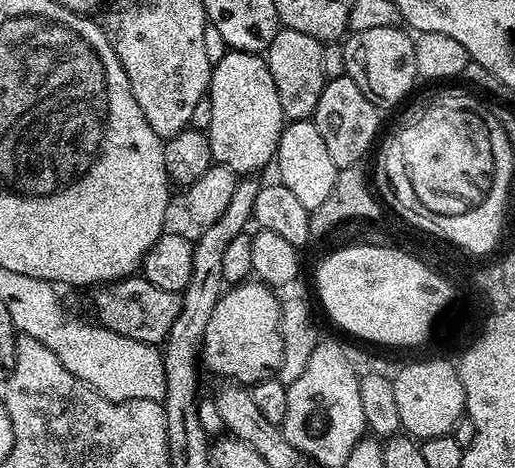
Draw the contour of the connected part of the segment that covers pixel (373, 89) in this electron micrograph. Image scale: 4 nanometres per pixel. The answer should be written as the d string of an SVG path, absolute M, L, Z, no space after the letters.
M377 26L374 30L352 32L342 44L346 58L346 75L376 105L385 109L392 108L395 104L403 105L409 99L407 96L411 94L412 87L418 84L414 62L415 45L415 39L400 26Z

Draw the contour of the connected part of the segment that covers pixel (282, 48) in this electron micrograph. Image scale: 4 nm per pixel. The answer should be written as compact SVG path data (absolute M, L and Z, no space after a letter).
M281 27L274 34L274 42L270 42L266 59L270 78L274 78L274 90L278 90L278 102L282 102L282 110L289 121L306 120L316 115L318 98L322 98L325 78L322 74L322 50L324 44L310 38L310 34L302 34L302 30L290 30Z

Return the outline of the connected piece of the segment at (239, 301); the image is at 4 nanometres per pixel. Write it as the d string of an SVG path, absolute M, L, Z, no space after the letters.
M241 282L229 287L214 306L206 326L202 360L225 381L251 386L279 373L282 362L281 297L268 285Z

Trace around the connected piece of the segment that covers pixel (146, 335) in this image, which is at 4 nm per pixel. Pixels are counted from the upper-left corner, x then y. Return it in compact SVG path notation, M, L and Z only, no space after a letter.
M133 274L122 280L113 280L110 284L93 287L91 292L92 308L97 316L95 319L111 332L129 336L143 344L163 345L170 334L170 326L174 326L174 318L178 318L181 293L156 288L154 282L142 274Z

